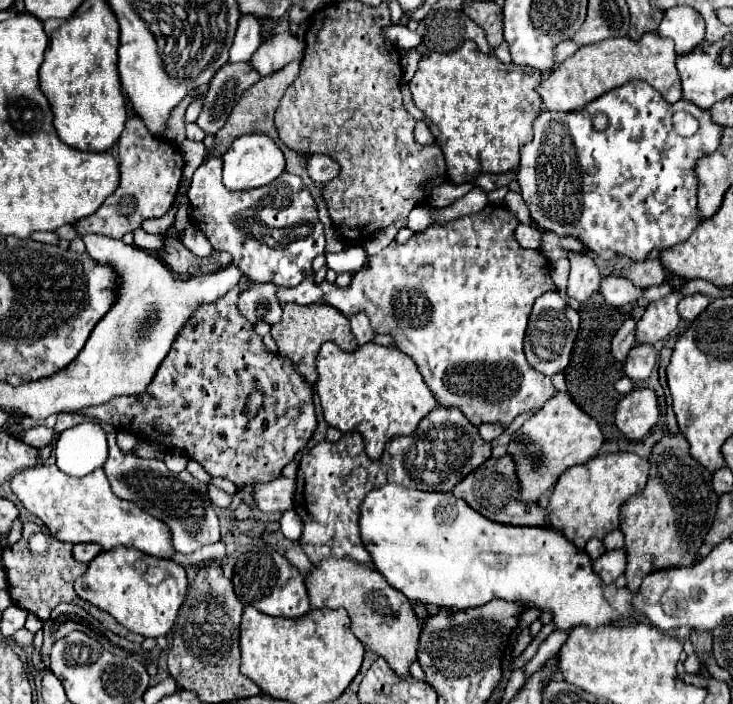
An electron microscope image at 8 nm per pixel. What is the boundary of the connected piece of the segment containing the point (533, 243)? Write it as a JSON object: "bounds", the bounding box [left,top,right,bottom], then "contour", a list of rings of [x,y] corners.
{"bounds":[515,224,541,248],"contour":[[[519,224],[519,226],[515,228],[515,236],[517,236],[517,242],[519,242],[523,248],[539,248],[539,246],[541,246],[541,236],[539,236],[539,232],[537,232],[533,226]]]}

